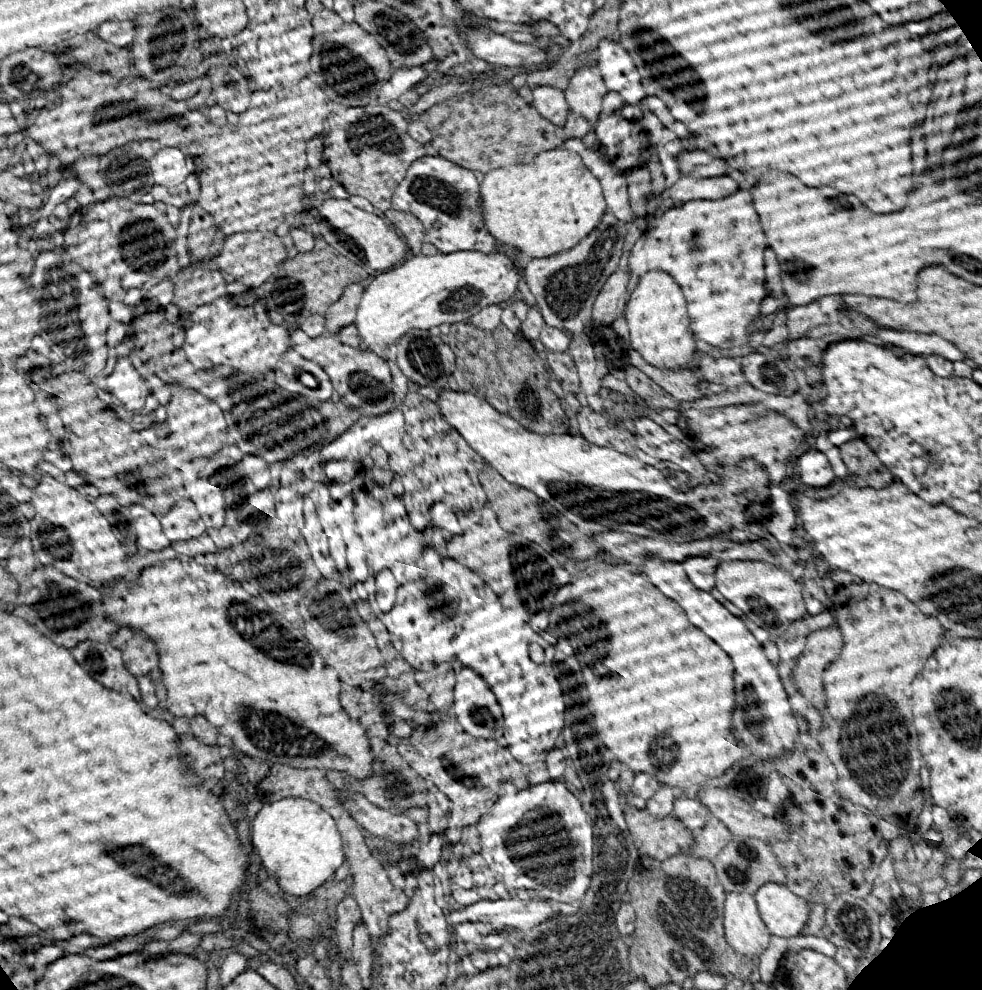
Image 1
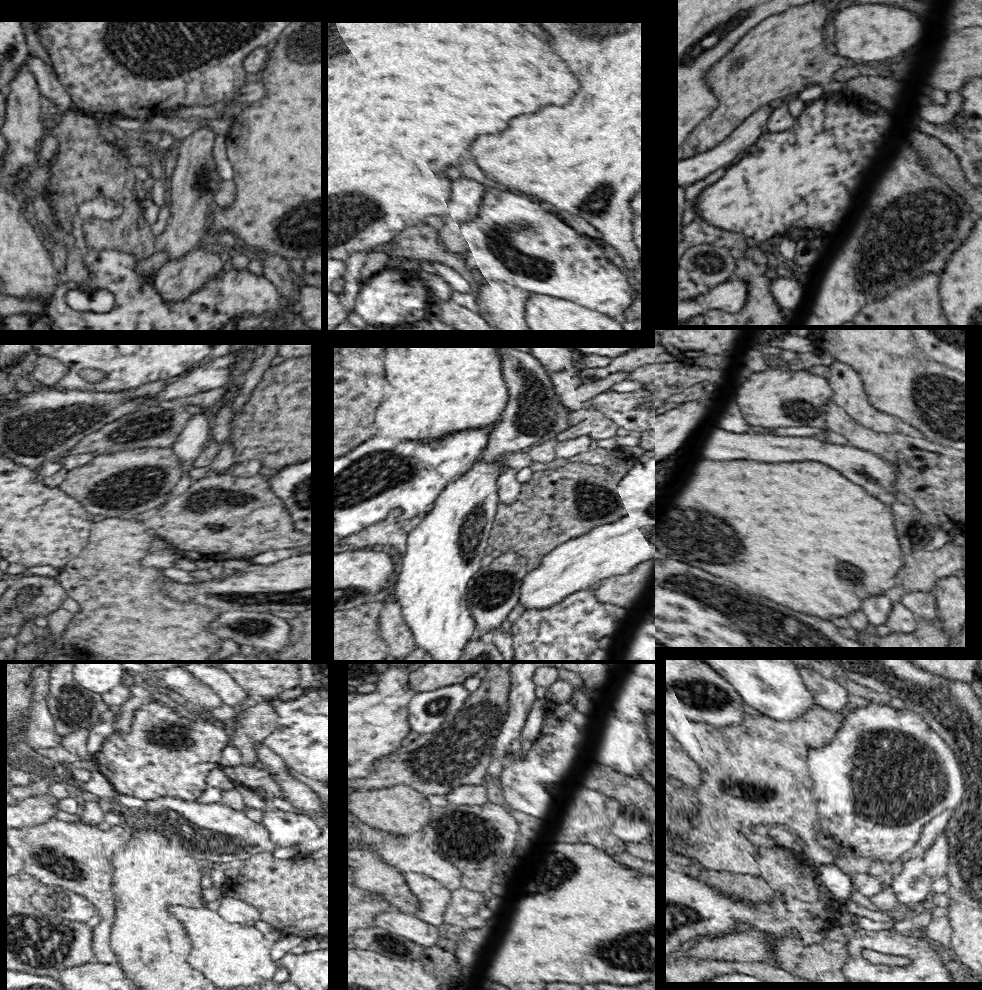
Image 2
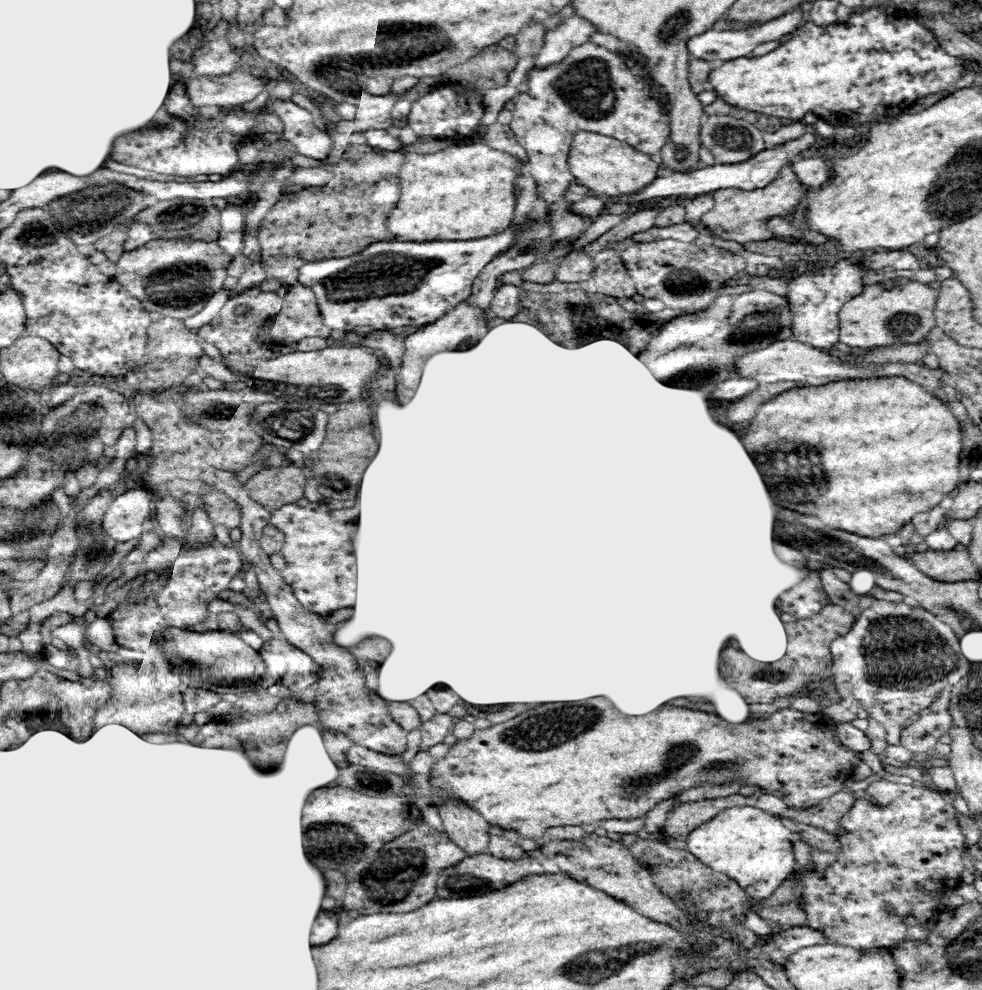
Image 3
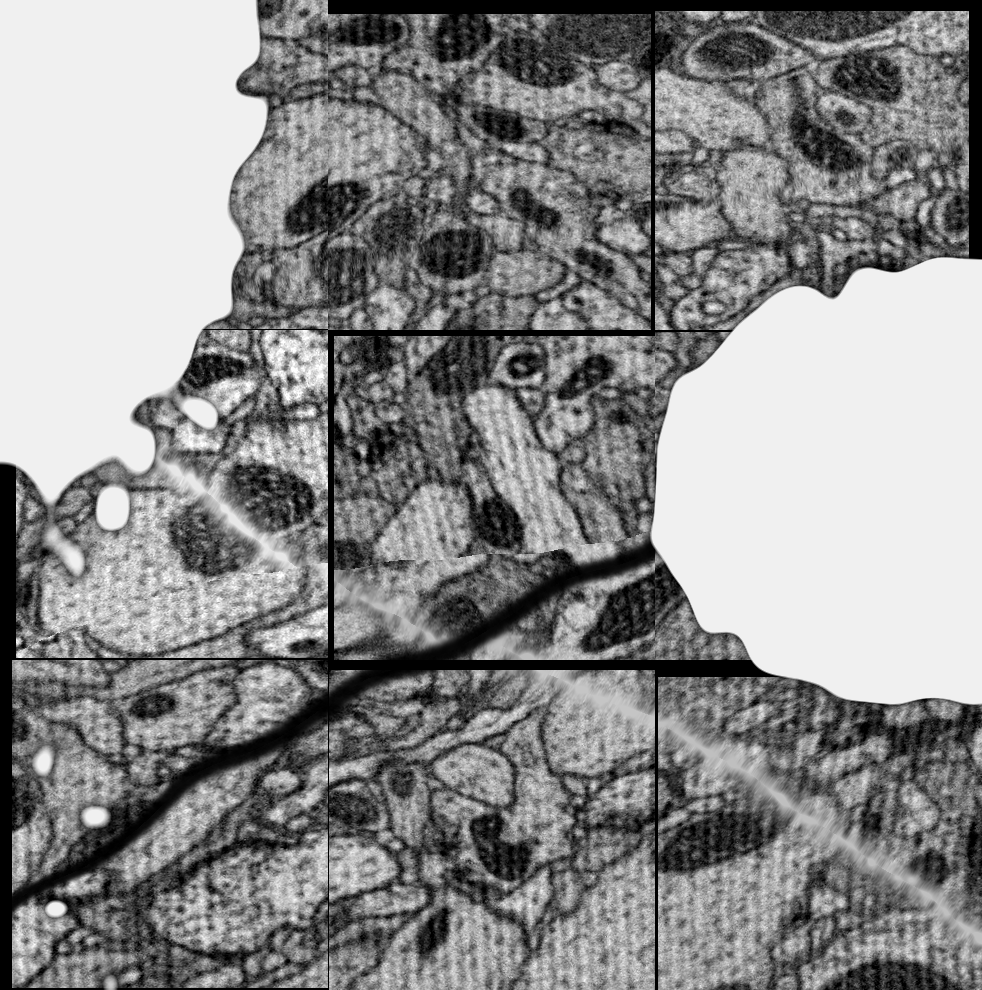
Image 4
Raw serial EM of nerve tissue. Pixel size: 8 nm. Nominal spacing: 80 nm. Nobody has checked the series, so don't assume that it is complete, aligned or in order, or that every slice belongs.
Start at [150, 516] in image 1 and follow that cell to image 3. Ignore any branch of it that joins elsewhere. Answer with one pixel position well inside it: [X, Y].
[357, 755]

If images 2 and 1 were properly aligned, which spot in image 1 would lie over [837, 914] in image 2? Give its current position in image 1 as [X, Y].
[426, 873]

